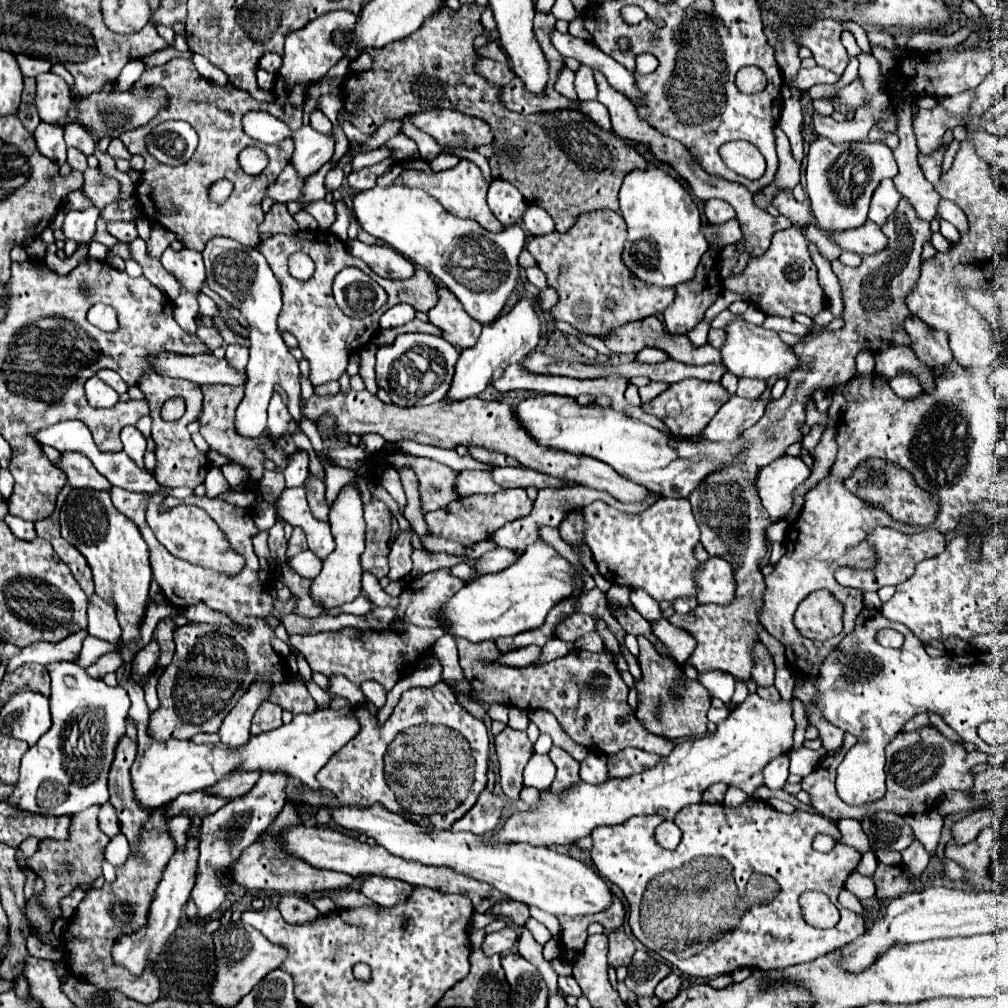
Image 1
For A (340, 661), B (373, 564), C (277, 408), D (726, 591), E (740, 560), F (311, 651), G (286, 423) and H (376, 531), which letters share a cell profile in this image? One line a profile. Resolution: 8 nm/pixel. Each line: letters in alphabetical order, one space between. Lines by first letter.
A F
B H
C G
D
E

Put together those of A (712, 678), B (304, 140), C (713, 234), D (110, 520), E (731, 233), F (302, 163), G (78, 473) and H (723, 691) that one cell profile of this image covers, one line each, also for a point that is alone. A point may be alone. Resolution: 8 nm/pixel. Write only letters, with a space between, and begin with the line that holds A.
A H
B F
C E
D
G

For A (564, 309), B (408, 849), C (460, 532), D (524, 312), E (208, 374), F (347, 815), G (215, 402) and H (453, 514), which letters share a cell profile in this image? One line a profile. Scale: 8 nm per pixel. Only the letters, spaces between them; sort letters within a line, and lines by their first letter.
A
B F
C H
D
E
G

